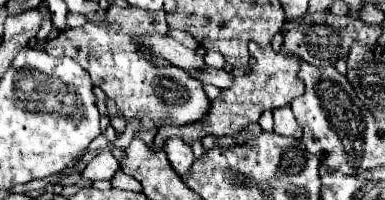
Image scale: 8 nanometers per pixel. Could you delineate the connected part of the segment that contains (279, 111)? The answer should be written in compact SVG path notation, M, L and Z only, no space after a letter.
M281 106L281 108L275 108L273 110L273 116L275 116L275 132L277 134L283 134L283 136L297 136L301 134L299 130L299 124L291 112L291 106Z

